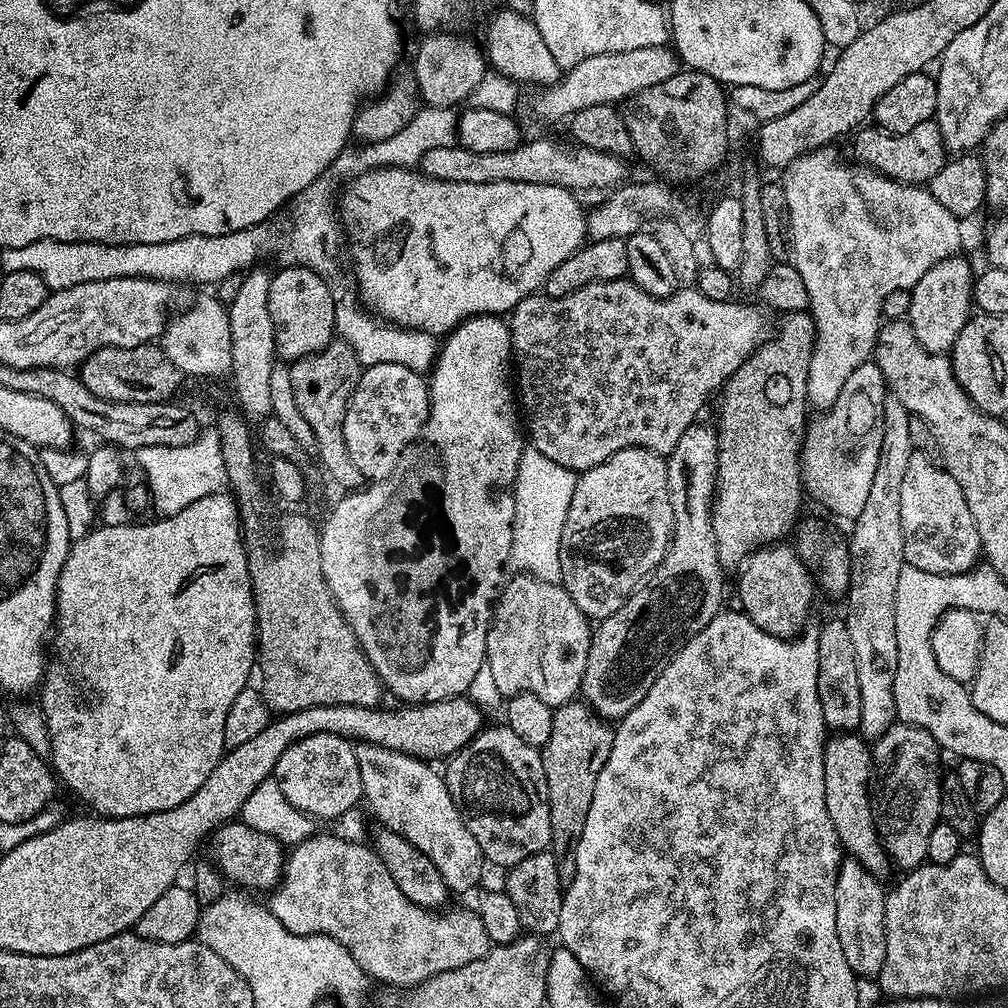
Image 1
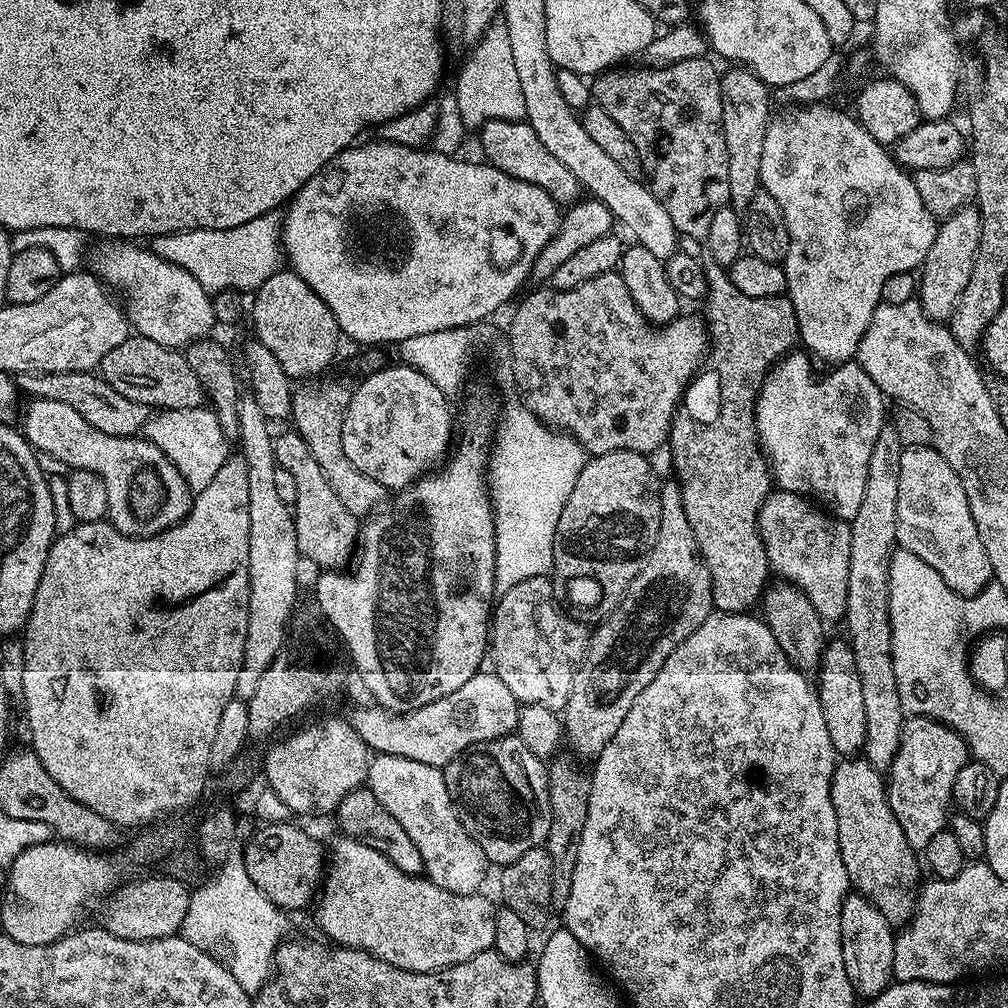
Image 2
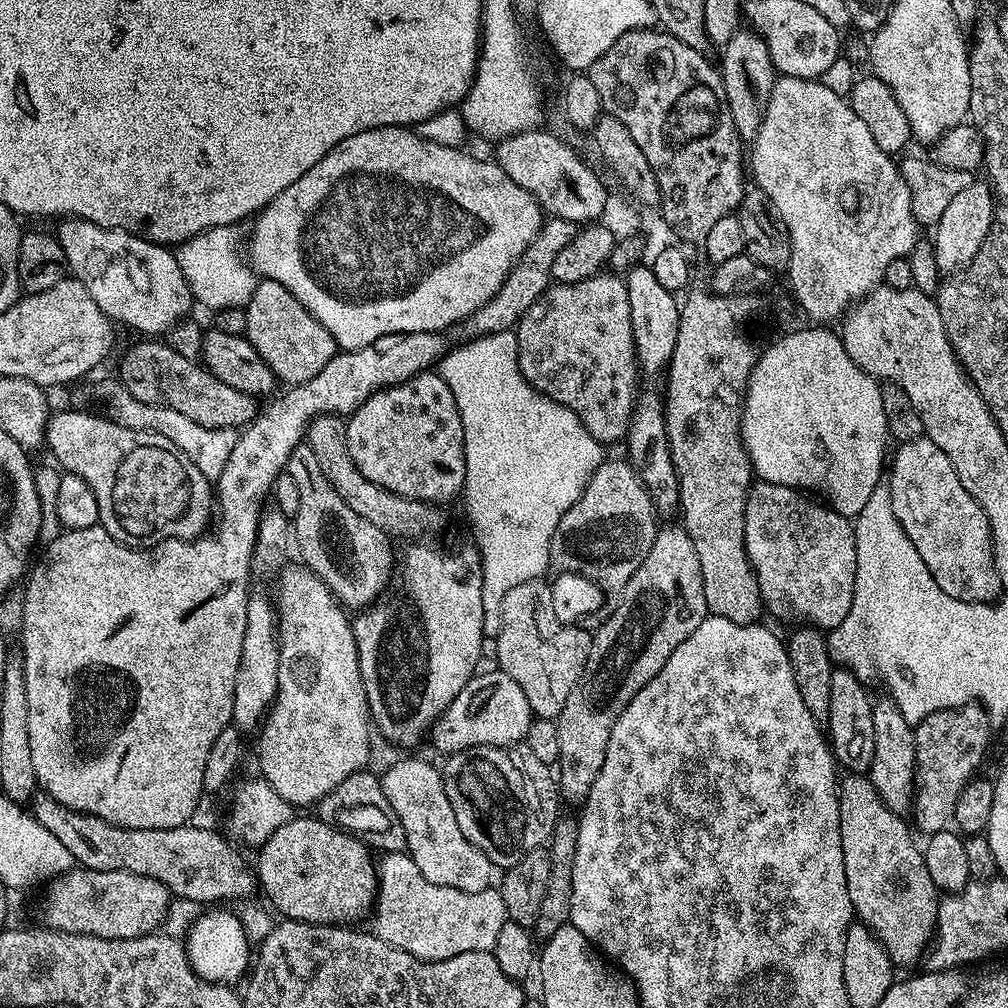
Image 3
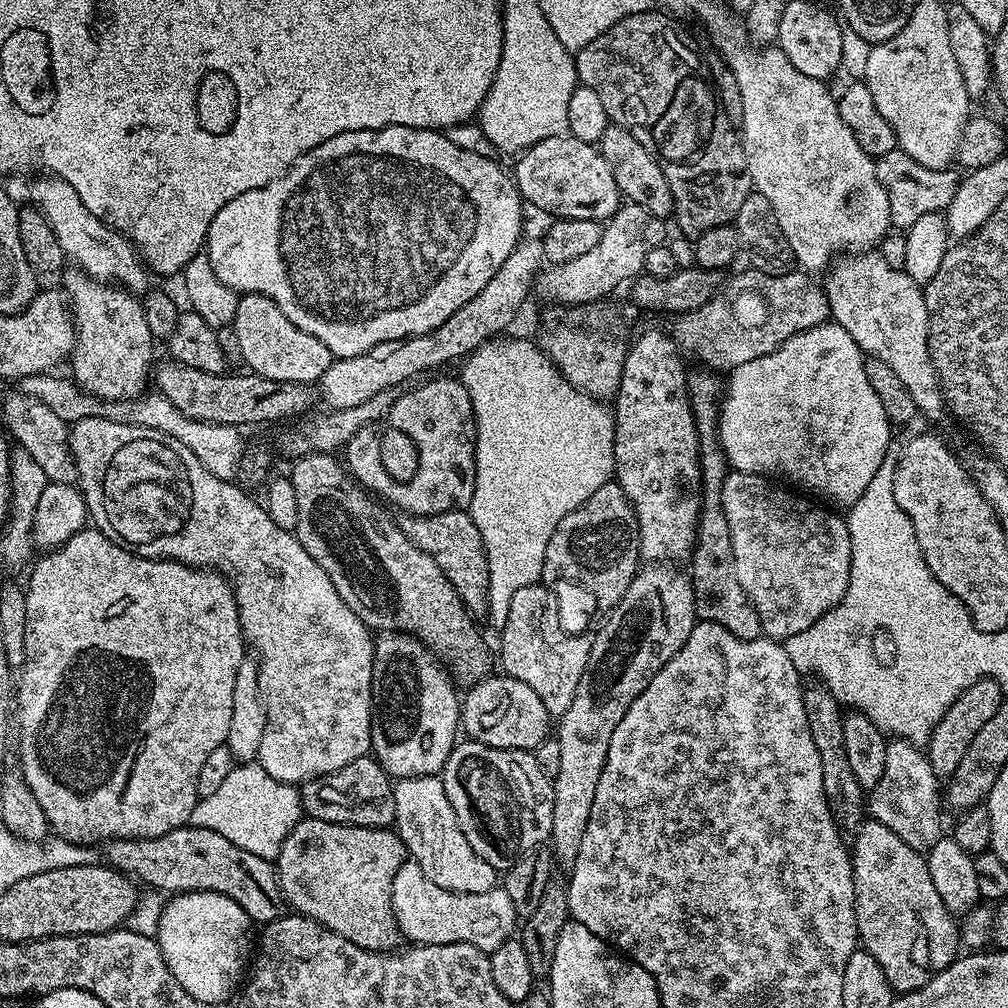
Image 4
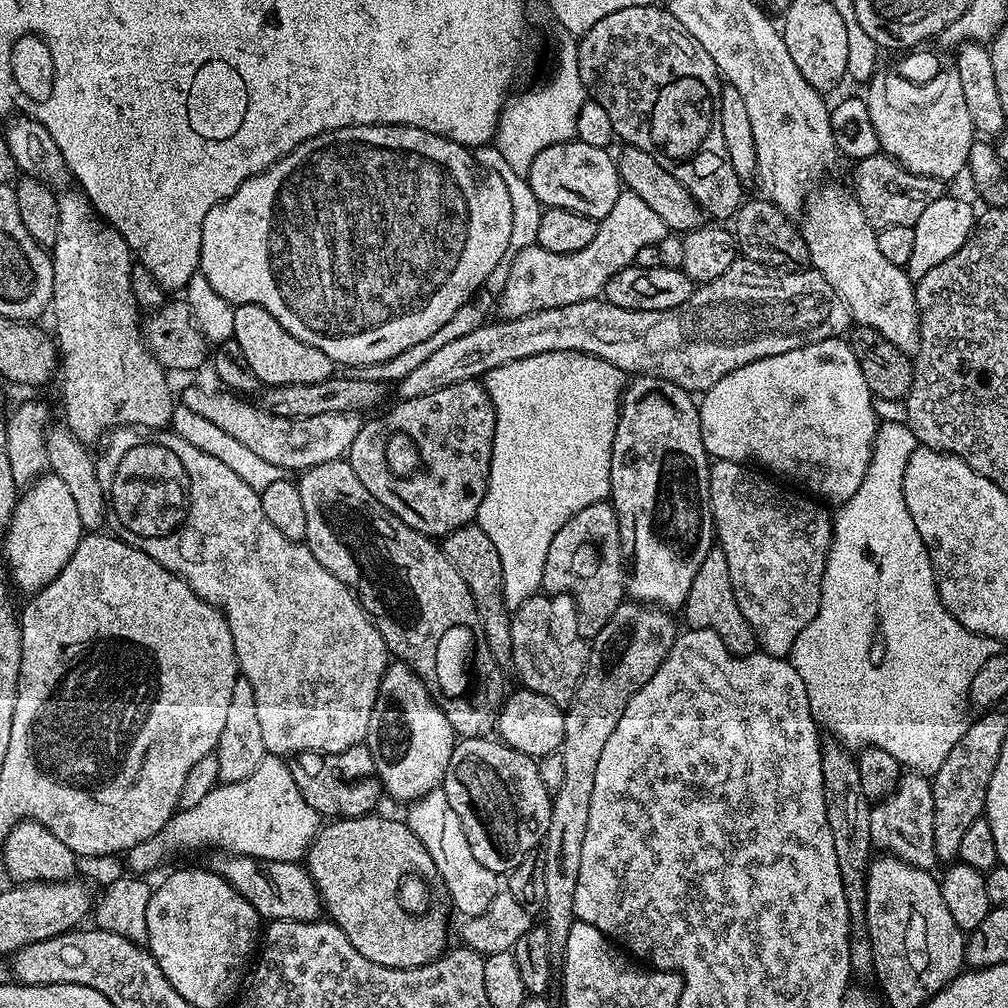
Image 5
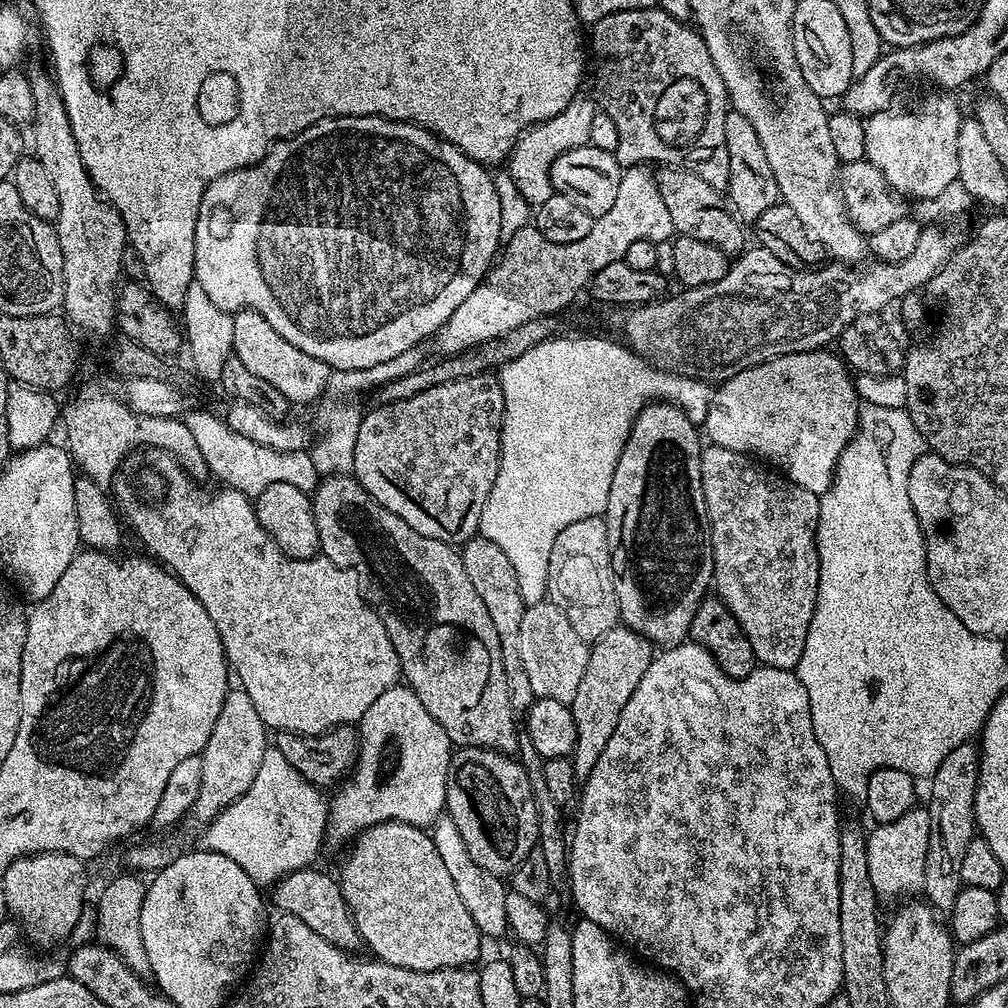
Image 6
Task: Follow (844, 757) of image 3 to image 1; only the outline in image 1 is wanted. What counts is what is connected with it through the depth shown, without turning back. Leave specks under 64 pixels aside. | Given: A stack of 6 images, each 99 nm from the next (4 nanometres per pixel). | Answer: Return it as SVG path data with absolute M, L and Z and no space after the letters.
M843 619L828 620L818 628L818 698L822 702L825 725L836 734L852 734L859 729L862 718L862 689L858 686L858 665L854 662L854 645Z

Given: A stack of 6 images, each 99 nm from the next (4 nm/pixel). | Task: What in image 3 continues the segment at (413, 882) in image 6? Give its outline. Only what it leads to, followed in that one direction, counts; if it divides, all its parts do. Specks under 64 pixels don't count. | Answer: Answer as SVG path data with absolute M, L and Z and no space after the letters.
M297 815L288 820L264 844L259 845L260 857L254 860L254 871L259 887L264 888L268 900L289 920L301 920L307 924L334 924L348 926L352 920L367 917L376 902L378 883L378 864L368 851L369 845L361 837L341 830L339 827L324 823L319 818L311 820L308 816Z

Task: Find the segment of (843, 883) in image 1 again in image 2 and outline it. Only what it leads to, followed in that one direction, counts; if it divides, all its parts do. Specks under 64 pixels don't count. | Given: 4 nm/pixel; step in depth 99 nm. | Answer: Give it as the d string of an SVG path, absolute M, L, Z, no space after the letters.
M849 894L842 906L842 958L846 962L846 978L850 978L850 986L856 991L857 997L871 998L882 994L893 983L894 977L894 942L896 932L894 925L884 917L882 910L874 906L865 896Z

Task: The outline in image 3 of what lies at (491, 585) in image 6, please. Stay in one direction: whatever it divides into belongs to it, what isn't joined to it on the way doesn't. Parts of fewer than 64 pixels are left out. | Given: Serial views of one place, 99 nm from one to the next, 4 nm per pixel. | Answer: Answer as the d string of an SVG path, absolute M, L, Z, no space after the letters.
M334 415L319 416L309 426L306 442L310 446L310 450L314 450L314 458L318 458L318 466L321 468L322 474L326 474L326 482L330 482L330 486L334 486L334 490L338 490L338 498L342 498L342 502L346 502L346 506L350 506L350 510L354 510L354 514L359 514L362 518L366 518L366 522L374 522L374 526L378 526L382 531L391 534L393 537L416 536L412 538L423 537L420 536L423 532L436 532L443 526L443 514L438 509L424 504L425 501L423 499L407 500L404 496L394 494L390 490L370 482L370 478L366 478L357 470L354 466L354 458L350 458L348 422L345 417Z

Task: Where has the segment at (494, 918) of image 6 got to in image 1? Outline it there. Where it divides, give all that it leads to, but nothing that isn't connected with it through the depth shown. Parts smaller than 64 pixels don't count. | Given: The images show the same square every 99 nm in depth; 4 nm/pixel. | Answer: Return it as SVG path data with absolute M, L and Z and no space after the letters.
M360 742L355 745L358 766L364 787L363 799L368 800L379 823L394 834L404 836L418 846L442 874L449 893L468 892L484 876L486 861L474 834L466 826L443 775L419 756L408 756L377 744Z

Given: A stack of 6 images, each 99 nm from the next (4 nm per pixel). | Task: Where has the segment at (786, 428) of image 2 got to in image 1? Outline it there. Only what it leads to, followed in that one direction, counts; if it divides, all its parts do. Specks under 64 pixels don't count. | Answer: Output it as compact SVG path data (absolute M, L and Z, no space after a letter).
M869 362L858 366L846 378L846 386L833 402L831 408L823 413L824 421L820 428L816 424L807 425L800 449L800 479L804 481L804 490L813 496L828 512L841 516L847 522L854 522L858 514L866 507L866 497L870 495L870 485L874 479L874 470L878 466L878 450L882 450L882 406L886 395L884 375L878 365Z

